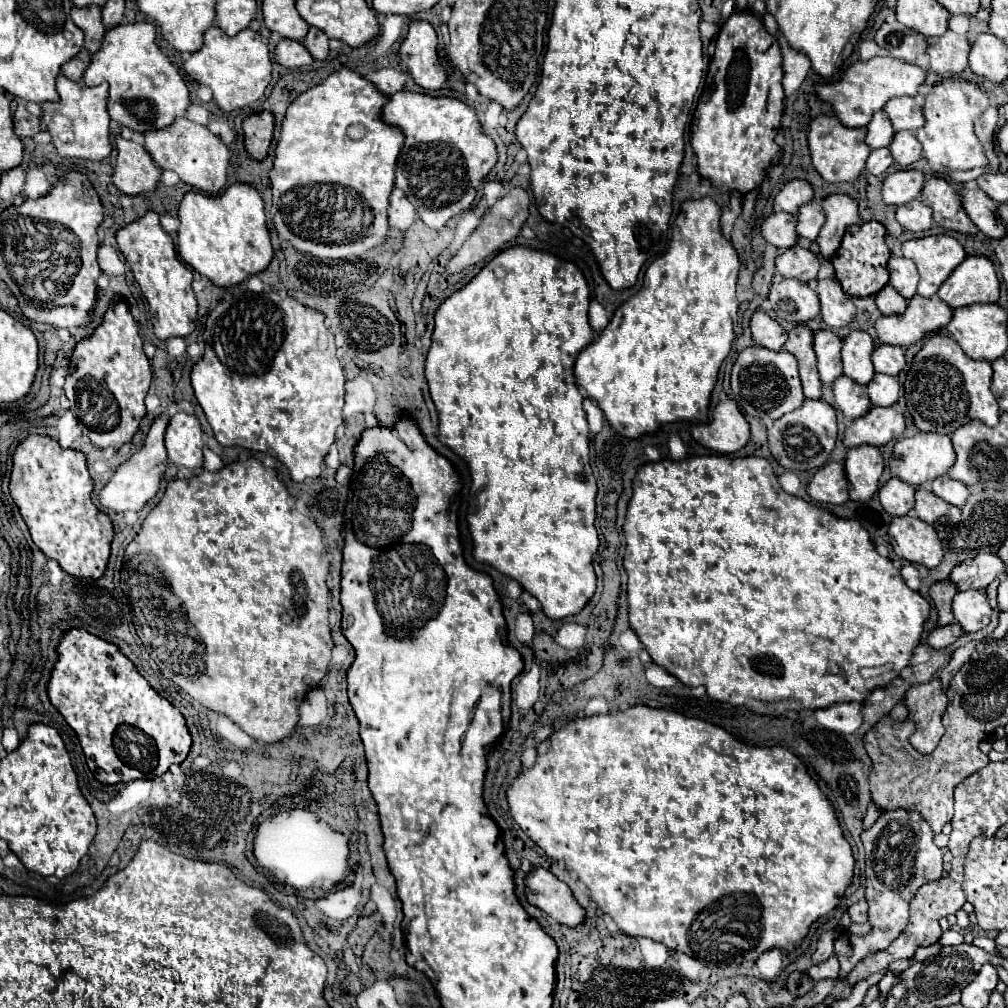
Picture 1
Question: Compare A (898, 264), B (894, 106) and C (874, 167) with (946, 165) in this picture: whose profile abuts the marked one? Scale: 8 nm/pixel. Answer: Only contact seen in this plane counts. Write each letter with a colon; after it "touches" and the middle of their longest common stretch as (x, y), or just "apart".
A: apart
B: touches (924, 119)
C: apart

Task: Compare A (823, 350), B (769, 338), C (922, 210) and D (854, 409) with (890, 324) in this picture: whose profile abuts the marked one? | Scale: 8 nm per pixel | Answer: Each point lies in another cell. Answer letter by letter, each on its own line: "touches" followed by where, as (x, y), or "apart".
A: apart
B: apart
C: apart
D: apart

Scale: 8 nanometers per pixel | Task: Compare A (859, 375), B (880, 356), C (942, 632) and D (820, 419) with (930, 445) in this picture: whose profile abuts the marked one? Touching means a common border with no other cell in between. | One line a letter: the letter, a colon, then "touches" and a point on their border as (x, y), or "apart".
A: apart
B: apart
C: apart
D: apart

